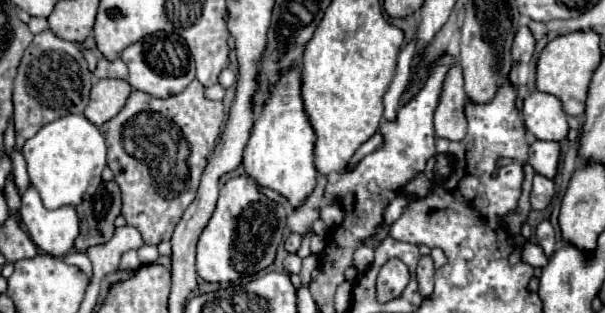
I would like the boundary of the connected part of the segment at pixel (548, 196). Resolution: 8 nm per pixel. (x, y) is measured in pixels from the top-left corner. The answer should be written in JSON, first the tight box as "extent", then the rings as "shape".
{"extent":[531,175,553,209],"shape":[[[535,175],[533,179],[533,191],[531,191],[531,205],[533,209],[545,209],[553,199],[553,181],[545,179],[543,175]]]}

